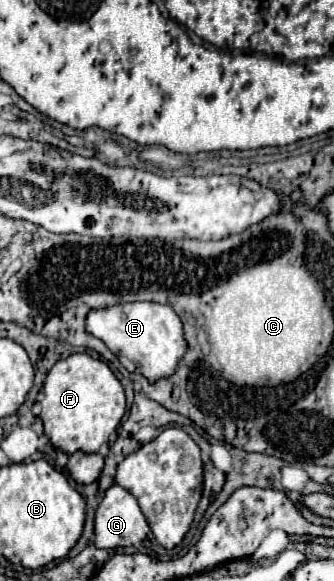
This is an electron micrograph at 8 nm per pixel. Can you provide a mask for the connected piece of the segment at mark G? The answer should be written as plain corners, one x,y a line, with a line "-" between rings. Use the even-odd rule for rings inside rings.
119,485
109,487
95,511
95,545
99,549
137,547
147,535
149,525
135,497

